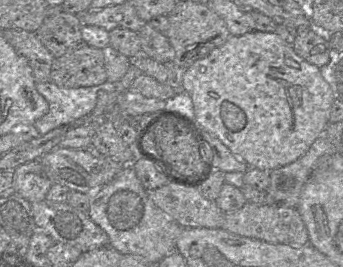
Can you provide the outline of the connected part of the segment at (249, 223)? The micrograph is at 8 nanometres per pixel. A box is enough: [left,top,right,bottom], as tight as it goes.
[222,201,309,247]

